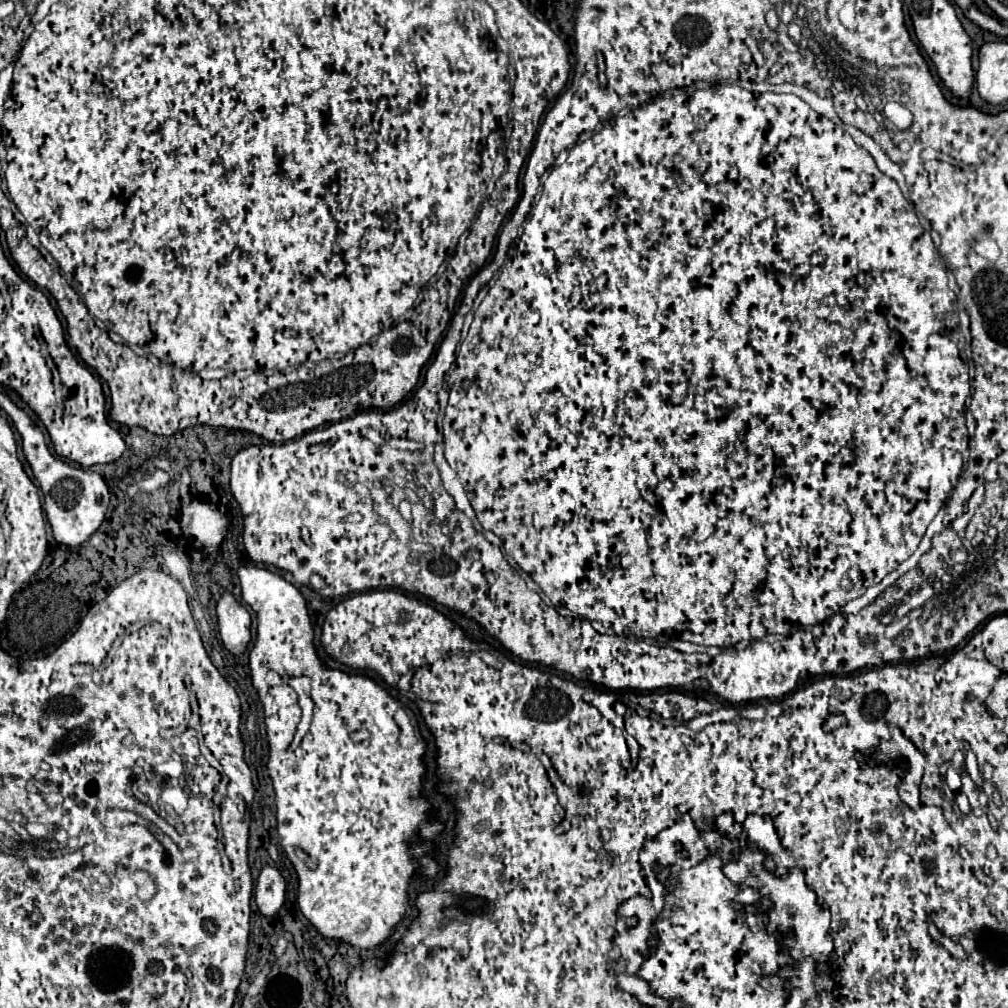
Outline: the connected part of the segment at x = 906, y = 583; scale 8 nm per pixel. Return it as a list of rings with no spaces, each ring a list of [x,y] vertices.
[[[919,562],[915,569],[906,572],[895,585],[908,594],[913,591],[913,586],[921,586],[921,568],[919,568]]]

